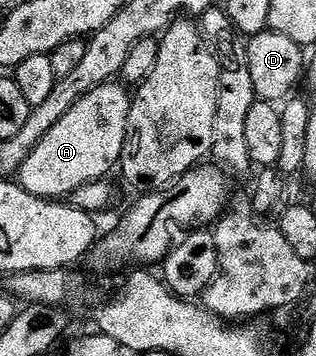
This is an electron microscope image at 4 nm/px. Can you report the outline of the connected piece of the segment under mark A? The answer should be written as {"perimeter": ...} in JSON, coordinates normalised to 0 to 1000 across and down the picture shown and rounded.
{"perimeter":[[[377,230],[282,253],[282,264],[256,272],[218,320],[206,320],[193,343],[117,399],[54,489],[54,514],[108,551],[212,556],[282,511],[348,497],[348,483],[367,480],[402,374],[418,272],[399,253]]]}

